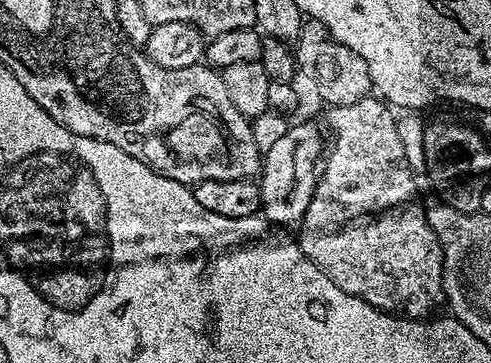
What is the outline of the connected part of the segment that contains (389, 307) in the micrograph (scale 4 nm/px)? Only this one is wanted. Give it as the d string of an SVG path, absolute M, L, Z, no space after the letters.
M370 94L359 102L333 106L328 111L333 145L330 148L328 145L317 178L317 189L299 229L303 254L315 262L315 266L319 266L319 270L339 286L339 290L355 298L363 298L363 302L375 306L380 312L391 312L406 320L432 317L429 315L446 303L443 250L439 238L428 225L422 201L417 201L419 189L403 154L394 109Z

